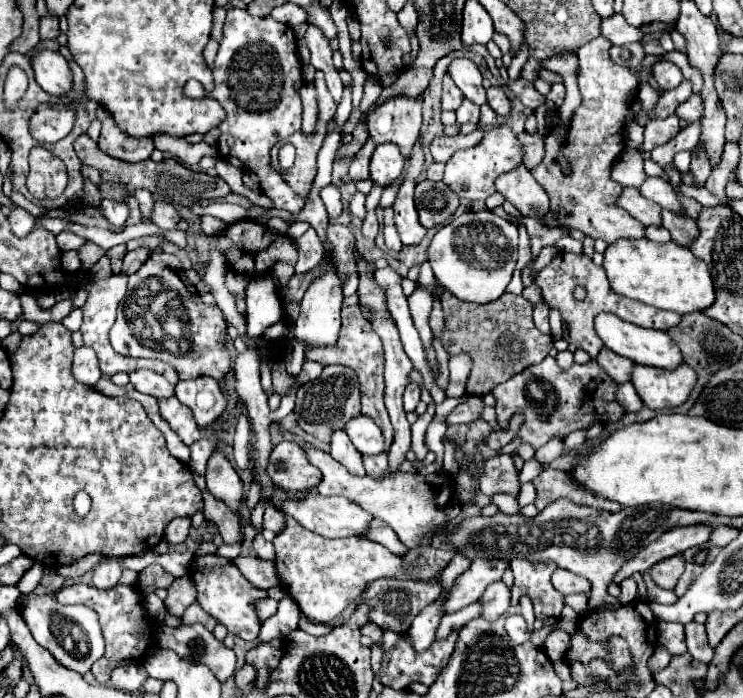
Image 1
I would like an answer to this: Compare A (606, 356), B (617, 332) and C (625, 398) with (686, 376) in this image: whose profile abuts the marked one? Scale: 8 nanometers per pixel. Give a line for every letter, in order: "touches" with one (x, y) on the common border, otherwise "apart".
A: touches (630, 371)
B: touches (657, 367)
C: touches (637, 392)

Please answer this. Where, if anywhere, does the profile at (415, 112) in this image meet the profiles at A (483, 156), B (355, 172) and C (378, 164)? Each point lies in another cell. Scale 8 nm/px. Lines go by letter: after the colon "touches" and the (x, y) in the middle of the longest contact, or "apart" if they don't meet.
A: apart
B: touches (373, 139)
C: touches (396, 144)

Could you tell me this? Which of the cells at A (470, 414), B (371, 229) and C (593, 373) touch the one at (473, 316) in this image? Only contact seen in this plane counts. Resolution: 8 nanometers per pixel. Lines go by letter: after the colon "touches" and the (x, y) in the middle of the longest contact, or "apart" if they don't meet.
A: touches (475, 394)
B: apart
C: touches (518, 373)

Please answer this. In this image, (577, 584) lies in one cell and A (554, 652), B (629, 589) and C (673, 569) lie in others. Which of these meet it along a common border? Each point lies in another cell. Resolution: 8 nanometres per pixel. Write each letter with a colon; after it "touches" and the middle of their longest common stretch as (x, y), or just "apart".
A: apart
B: apart
C: apart

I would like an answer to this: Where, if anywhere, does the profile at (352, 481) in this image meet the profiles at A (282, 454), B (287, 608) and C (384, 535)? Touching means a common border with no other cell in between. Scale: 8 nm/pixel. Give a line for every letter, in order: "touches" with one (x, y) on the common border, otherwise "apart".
A: touches (313, 465)
B: apart
C: touches (393, 531)

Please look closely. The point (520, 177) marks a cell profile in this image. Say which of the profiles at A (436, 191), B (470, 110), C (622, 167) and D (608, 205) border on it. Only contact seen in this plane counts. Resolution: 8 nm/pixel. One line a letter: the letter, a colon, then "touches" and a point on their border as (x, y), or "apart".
A: apart
B: apart
C: apart
D: touches (543, 189)

